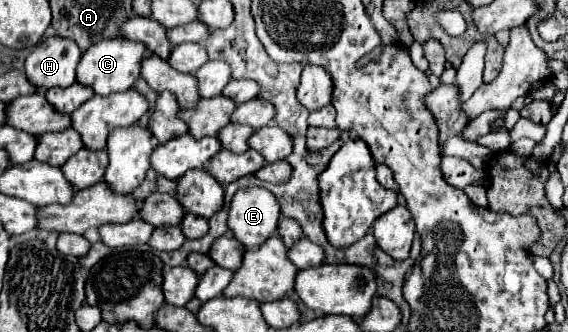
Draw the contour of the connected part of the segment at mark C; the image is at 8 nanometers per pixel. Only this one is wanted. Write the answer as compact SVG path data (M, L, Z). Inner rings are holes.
M115 37L115 39L105 39L99 41L97 45L89 47L79 65L77 65L77 83L91 87L97 95L111 95L111 93L121 93L127 91L135 85L135 81L141 75L141 59L145 57L145 45Z

